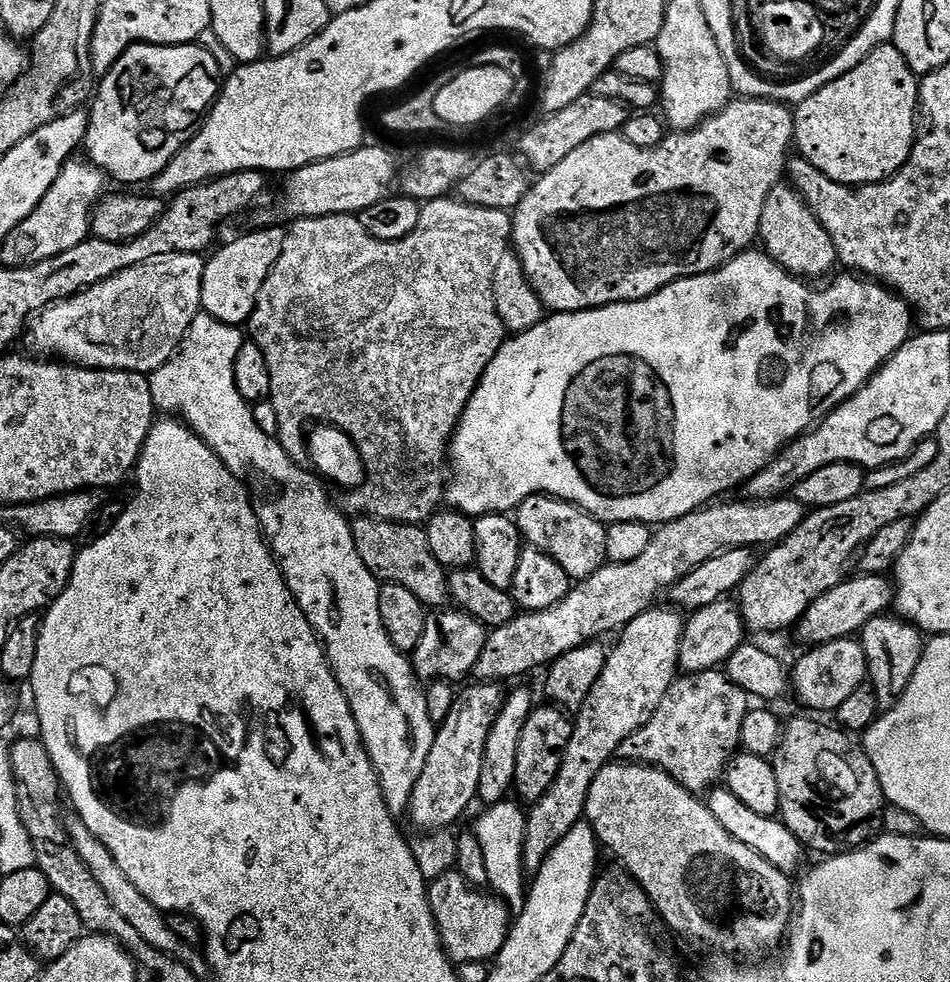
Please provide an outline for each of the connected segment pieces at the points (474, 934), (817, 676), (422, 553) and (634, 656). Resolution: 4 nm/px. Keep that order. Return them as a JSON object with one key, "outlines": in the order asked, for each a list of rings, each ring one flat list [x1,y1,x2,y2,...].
{"outlines":[[[453,870,442,874,428,885,428,901,438,926,440,941,448,953,453,965,459,966,470,962,492,962,504,950,508,940,510,913,507,904,495,894,483,896,483,891,469,885,468,879]],[[849,638,846,640,835,640,834,642,826,642,818,644,807,649,808,653,801,658,790,672,790,684,796,688,796,696,808,708,813,708,813,713,824,714,820,712,835,713,838,706,842,706,842,702,846,702,846,698,850,698,850,694,854,694,854,690,858,690,858,686,866,683,868,678,868,662,866,654,862,650,859,639]],[[356,516,351,521,354,534,354,546,358,546,358,558,366,562,370,574,374,574,377,580,398,586,406,586,414,598,421,600,428,610,439,610,449,603,448,572,434,558,430,551,430,542,426,539,424,528,418,524,392,524,388,520,377,520,370,516]],[[653,606,648,611,638,614,638,618,631,620,622,629,618,636,620,641,614,646,611,645,606,666,602,674,598,674,598,682,594,682,594,690,590,690,586,702,575,713,570,742,567,743,564,751,558,778,551,784,550,790,531,805,532,810,529,809,527,813,523,860,524,867,529,873,534,874,539,870,552,848,583,819,590,786,593,785,594,778,598,776,598,771,611,763,616,756,618,746,630,734,642,730,642,726,650,722,654,710,658,710,662,698,666,698,670,686,678,679,680,666,678,652,682,646,685,617,675,607,660,607]]]}

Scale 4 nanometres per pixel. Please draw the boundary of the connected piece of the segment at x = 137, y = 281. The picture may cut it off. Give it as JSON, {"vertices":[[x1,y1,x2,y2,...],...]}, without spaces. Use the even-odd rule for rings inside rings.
{"vertices":[[187,252,122,270,70,298,43,308,31,317,26,336,32,339,33,346,40,351,37,353,55,354,61,361,82,368,101,368,107,372,154,373,175,356,194,318,201,315,205,263,203,255]]}

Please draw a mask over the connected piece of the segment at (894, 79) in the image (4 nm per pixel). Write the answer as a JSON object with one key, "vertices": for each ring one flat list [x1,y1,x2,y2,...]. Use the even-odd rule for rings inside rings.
{"vertices":[[889,42,875,48,866,59,858,66,854,66,854,70,850,70,846,74,842,74,842,78,838,78,834,82,830,82,826,86,822,86,818,90,818,94,814,94,810,98,806,98,806,102,795,105,794,115,796,117,796,135,794,137,795,147,800,147,799,155,810,161,815,168,822,170,822,174,826,174,826,178,830,178,839,184,851,184,859,186,862,184,879,184,881,180,887,180,889,176,895,176,900,168,908,161,912,153,912,147,916,141,916,103,918,102,918,94,920,93,920,80,912,67,906,62,906,58,902,58,902,54,896,48,896,45]]}

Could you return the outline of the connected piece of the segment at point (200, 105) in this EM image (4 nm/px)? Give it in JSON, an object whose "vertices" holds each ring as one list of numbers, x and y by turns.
{"vertices":[[199,43,191,44,134,44,131,48,127,48,122,54,122,58,118,58,116,65,107,72,99,81,98,87,94,92,94,99,90,104,90,115,88,118,88,133,82,145,83,151,88,151,87,159,95,164,105,177,121,180,121,185,136,186,132,184,140,184,143,182,151,182,168,165,169,162,178,153,184,149,190,137,197,131,198,125,205,119,206,113,216,103,217,96,220,95,222,87,222,75,220,76,220,64,216,61,216,56,212,52,207,52,204,48,199,48]]}

